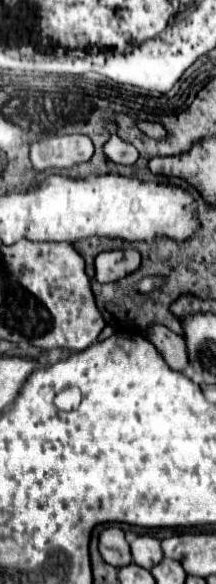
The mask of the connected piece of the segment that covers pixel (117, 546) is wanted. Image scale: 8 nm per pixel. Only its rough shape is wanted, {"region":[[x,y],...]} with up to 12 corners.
{"region":[[121,528],[99,536],[101,558],[115,566],[131,564],[129,544]]}

